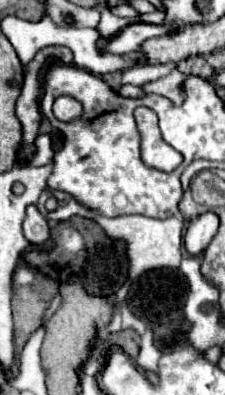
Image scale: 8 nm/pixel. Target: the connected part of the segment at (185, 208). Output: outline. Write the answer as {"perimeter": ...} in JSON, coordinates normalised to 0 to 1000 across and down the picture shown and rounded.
{"perimeter":[[[822,484],[813,489],[813,504],[804,504],[804,514],[796,514],[796,534],[804,534],[804,544],[813,544],[813,554],[867,554],[867,549],[884,549],[893,539],[920,539],[929,529],[911,524],[911,519],[884,519],[884,514],[867,514],[858,509],[858,499],[849,499],[849,484]]]}

